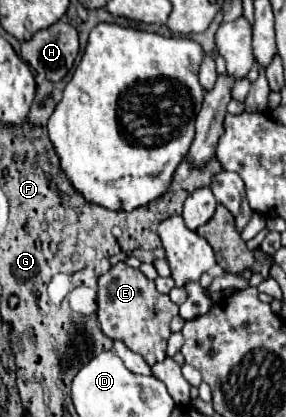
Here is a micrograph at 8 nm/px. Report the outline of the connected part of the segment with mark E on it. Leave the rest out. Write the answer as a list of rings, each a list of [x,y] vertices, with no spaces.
[[[116,263],[108,273],[98,279],[98,323],[110,339],[120,339],[128,349],[140,353],[148,365],[164,361],[166,341],[170,337],[170,321],[178,313],[178,305],[170,301],[168,295],[156,291],[154,281],[146,279],[140,269],[132,269],[126,263]]]

